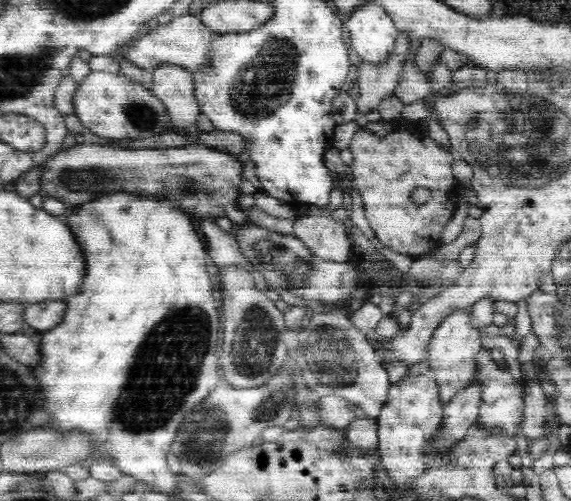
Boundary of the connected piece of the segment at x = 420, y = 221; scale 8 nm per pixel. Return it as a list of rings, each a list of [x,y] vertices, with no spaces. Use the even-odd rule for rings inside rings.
[[[413,126],[409,128],[409,132],[411,132],[411,136],[382,136],[378,131],[373,130],[373,128],[367,131],[365,128],[358,127],[348,149],[353,153],[353,162],[350,165],[352,179],[355,180],[357,192],[361,194],[365,216],[370,224],[371,230],[376,233],[377,240],[379,240],[385,248],[389,248],[389,250],[393,250],[393,252],[399,252],[399,254],[409,254],[409,256],[411,256],[411,254],[421,254],[421,252],[427,252],[427,250],[433,251],[439,247],[439,244],[441,244],[441,242],[439,242],[439,240],[441,240],[441,232],[443,232],[443,228],[449,224],[449,220],[451,220],[453,214],[455,214],[457,194],[453,192],[453,188],[455,188],[455,178],[454,174],[451,174],[451,164],[454,164],[451,154],[445,152],[441,146],[433,144],[431,138],[429,138],[425,132],[419,132],[419,130],[413,128]],[[421,186],[423,186],[423,188],[429,188],[433,196],[431,196],[431,202],[429,202],[429,204],[425,204],[425,206],[415,206],[415,204],[411,202],[411,192],[413,192],[415,188],[421,188]]]

